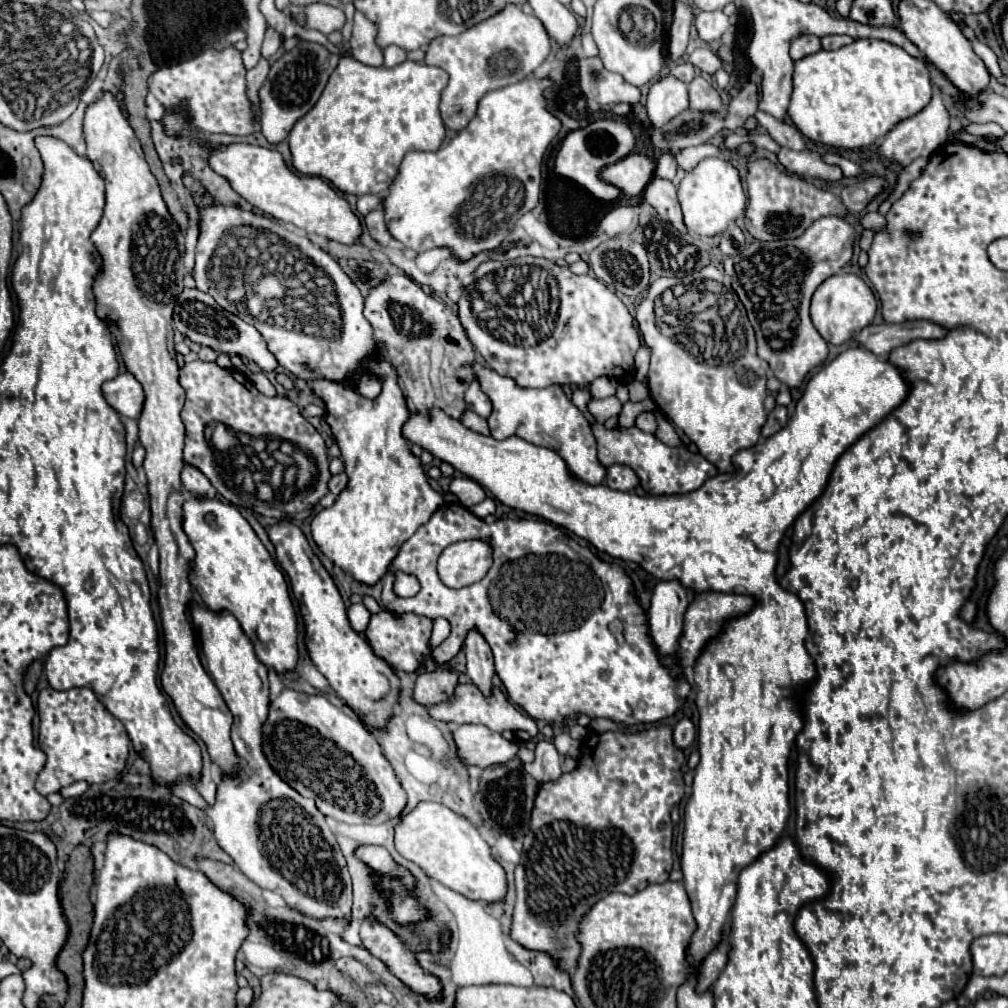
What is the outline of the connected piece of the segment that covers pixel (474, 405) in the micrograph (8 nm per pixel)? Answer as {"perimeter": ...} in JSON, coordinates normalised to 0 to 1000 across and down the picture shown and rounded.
{"perimeter":[[[472,374],[468,376],[464,388],[462,388],[462,400],[464,400],[464,406],[474,410],[476,414],[484,414],[486,408],[488,408],[488,400],[486,396],[480,392],[480,388],[476,388],[476,380],[472,380]]]}

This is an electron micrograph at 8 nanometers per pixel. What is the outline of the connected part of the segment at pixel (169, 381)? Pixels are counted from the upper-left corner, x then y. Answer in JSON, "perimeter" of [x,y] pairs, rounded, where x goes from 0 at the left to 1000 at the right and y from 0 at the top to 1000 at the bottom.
{"perimeter":[[[101,90],[97,98],[87,104],[83,114],[83,136],[85,136],[85,156],[93,162],[95,170],[105,180],[105,205],[99,223],[91,231],[91,239],[95,241],[101,257],[103,267],[93,279],[93,293],[97,299],[97,313],[101,316],[109,318],[109,328],[119,344],[121,356],[127,364],[127,368],[141,380],[145,398],[141,412],[137,416],[139,422],[139,441],[145,445],[143,455],[143,469],[147,475],[147,491],[149,491],[149,525],[153,539],[157,543],[159,551],[159,580],[157,580],[157,602],[159,602],[159,614],[161,614],[161,626],[163,626],[163,664],[159,670],[163,686],[173,695],[181,715],[202,733],[206,747],[212,757],[218,759],[220,767],[228,767],[234,761],[240,759],[240,755],[234,751],[230,735],[228,735],[228,719],[230,719],[230,707],[226,705],[218,686],[214,684],[208,670],[202,666],[198,652],[196,652],[196,640],[194,640],[194,628],[187,608],[187,602],[190,598],[190,578],[187,578],[187,559],[190,559],[190,541],[187,539],[187,533],[183,527],[179,527],[179,499],[183,499],[183,483],[179,479],[179,469],[183,465],[181,457],[181,443],[183,443],[183,420],[179,416],[179,408],[183,402],[183,386],[177,380],[177,362],[175,352],[171,346],[171,307],[181,291],[181,277],[183,277],[183,229],[177,227],[173,217],[169,215],[165,201],[161,199],[157,180],[147,168],[147,162],[143,160],[143,152],[139,148],[139,140],[135,138],[127,118],[123,116],[119,104],[115,102],[113,94],[109,90]]]}

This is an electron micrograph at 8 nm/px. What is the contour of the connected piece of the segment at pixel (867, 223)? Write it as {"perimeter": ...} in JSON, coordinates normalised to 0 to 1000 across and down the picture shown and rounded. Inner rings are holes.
{"perimeter":[[[857,211],[853,215],[849,215],[853,219],[853,223],[857,227],[867,227],[867,229],[873,229],[877,223],[879,223],[879,217],[873,213],[873,211]]]}

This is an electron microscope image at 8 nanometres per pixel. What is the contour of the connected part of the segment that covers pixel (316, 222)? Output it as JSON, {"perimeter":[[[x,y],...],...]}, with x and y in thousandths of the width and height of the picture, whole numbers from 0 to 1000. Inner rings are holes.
{"perimeter":[[[232,142],[224,146],[214,146],[208,156],[208,166],[224,176],[234,191],[238,191],[246,201],[260,207],[264,213],[290,221],[302,231],[315,231],[329,239],[349,243],[357,239],[359,221],[357,213],[347,205],[343,195],[335,191],[325,180],[317,176],[298,174],[282,162],[280,154],[254,144]]]}

